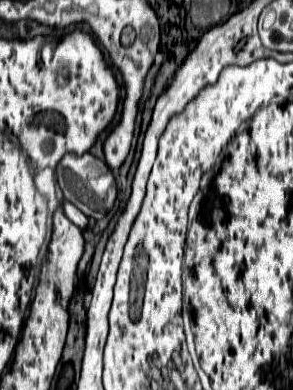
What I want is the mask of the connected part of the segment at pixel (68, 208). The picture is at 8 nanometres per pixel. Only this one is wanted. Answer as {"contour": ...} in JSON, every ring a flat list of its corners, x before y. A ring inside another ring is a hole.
{"contour":[[63,202,63,212,65,212,65,216,75,224,75,226,79,226,79,228,85,228,87,226,87,216,77,208,77,206,73,206,71,202]]}

